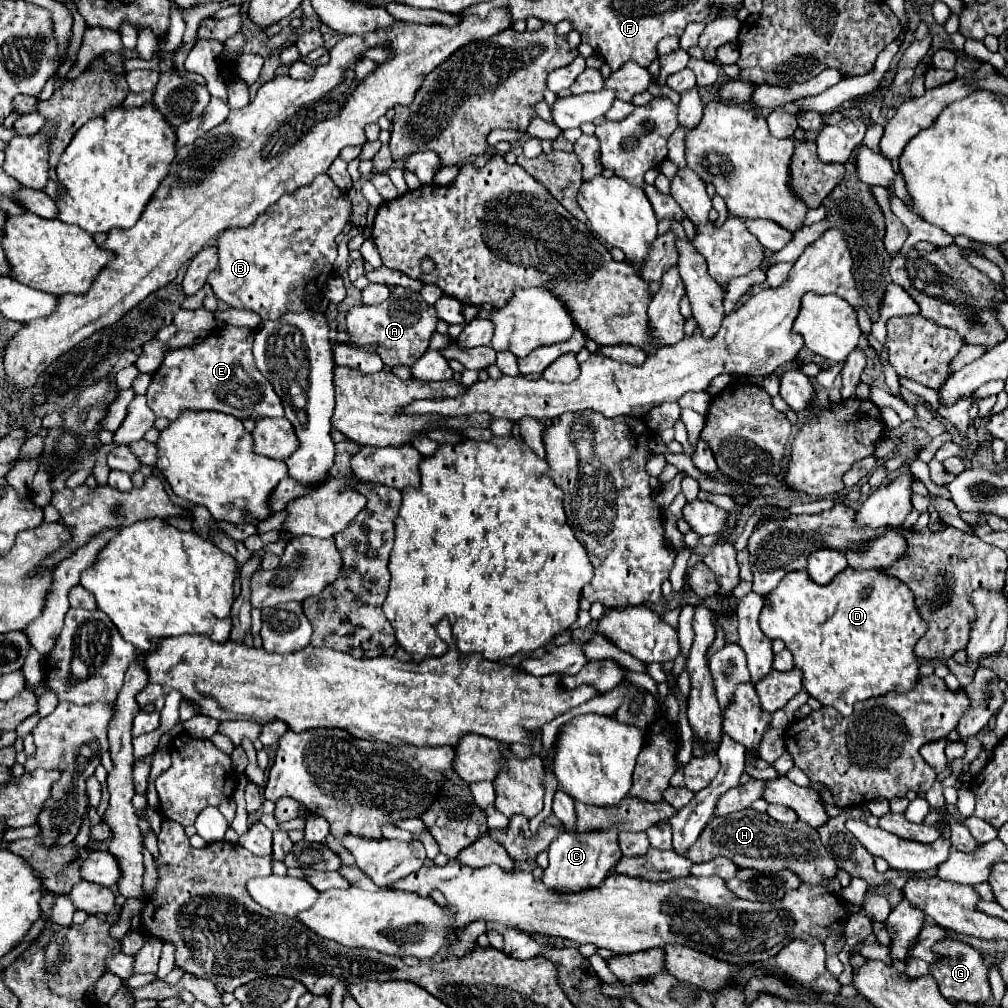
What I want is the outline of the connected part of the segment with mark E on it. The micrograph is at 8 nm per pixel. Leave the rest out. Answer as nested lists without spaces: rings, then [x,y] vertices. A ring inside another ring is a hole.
[[[221,326],[215,328],[201,344],[193,348],[181,348],[167,352],[163,360],[163,368],[153,374],[151,386],[147,388],[147,406],[153,410],[157,418],[175,420],[183,410],[217,410],[223,414],[231,414],[235,418],[251,418],[259,420],[263,416],[281,418],[283,406],[279,396],[275,394],[273,386],[263,378],[263,374],[255,368],[255,360],[251,354],[255,332],[251,328],[237,328],[237,326]]]

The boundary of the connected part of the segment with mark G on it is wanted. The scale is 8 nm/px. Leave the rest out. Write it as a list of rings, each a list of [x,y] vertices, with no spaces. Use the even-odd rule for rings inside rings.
[[[947,936],[943,942],[937,942],[937,946],[933,946],[935,954],[939,956],[939,960],[935,964],[931,964],[931,976],[937,980],[939,992],[947,998],[947,1000],[955,1000],[955,1002],[987,1002],[991,996],[991,988],[989,988],[989,980],[987,980],[987,972],[989,968],[983,964],[983,958],[977,950],[973,950],[969,944]]]

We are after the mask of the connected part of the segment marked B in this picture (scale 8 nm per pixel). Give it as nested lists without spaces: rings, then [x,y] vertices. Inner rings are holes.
[[[319,174],[315,182],[301,186],[295,194],[283,194],[283,198],[279,198],[279,202],[271,206],[271,210],[265,210],[255,220],[255,224],[247,228],[227,228],[217,238],[215,246],[219,264],[207,276],[207,284],[211,286],[213,294],[227,306],[257,312],[263,320],[277,320],[285,312],[303,312],[309,308],[303,298],[307,294],[321,294],[331,276],[333,262],[337,258],[335,236],[341,234],[347,226],[351,212],[349,194],[345,190],[339,190],[327,174]]]

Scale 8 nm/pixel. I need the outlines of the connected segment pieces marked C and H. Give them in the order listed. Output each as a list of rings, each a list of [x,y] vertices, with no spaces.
[[[617,828],[615,830],[591,830],[583,834],[567,834],[561,832],[549,844],[549,866],[543,872],[543,882],[549,888],[557,888],[563,892],[587,890],[591,886],[599,886],[603,878],[611,874],[611,868],[621,858],[621,850],[617,846]]]
[[[751,808],[731,812],[727,816],[717,816],[705,826],[699,840],[689,848],[687,858],[695,864],[707,862],[709,858],[725,856],[735,862],[739,868],[755,868],[755,870],[795,870],[799,878],[803,878],[803,884],[807,886],[819,886],[827,878],[835,878],[837,864],[831,858],[831,854],[825,850],[825,846],[819,840],[819,832],[805,822],[793,822],[793,824],[781,824],[775,822],[765,812],[757,812]]]

